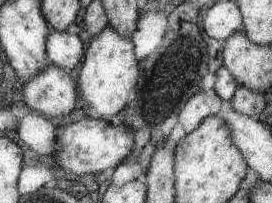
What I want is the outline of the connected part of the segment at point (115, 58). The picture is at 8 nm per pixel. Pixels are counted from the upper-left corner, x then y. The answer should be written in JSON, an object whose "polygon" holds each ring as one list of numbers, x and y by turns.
{"polygon":[[107,27,101,35,93,37,85,49,85,61,77,71,77,91,81,91,83,101,89,105,93,117,111,119,125,107,129,91,137,83,137,61,133,57,133,41,121,37,113,27]]}

